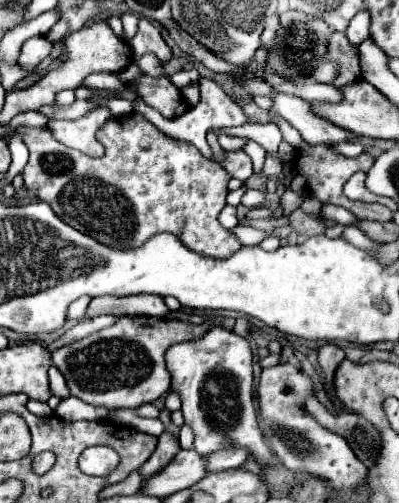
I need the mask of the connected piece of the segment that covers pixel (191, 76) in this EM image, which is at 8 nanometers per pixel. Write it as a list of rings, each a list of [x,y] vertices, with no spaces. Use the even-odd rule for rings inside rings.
[[[194,68],[189,71],[181,70],[171,75],[170,79],[179,89],[181,89],[190,84],[197,83],[199,79],[199,73]]]

